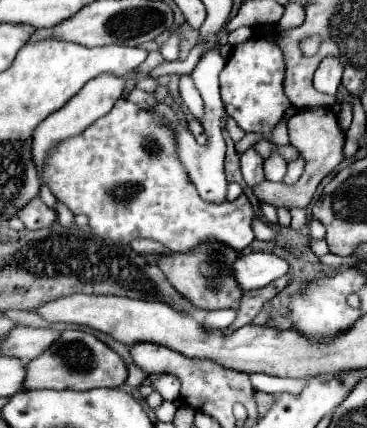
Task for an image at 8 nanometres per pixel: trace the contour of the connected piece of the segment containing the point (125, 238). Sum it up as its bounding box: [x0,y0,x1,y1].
[42,97,254,253]

